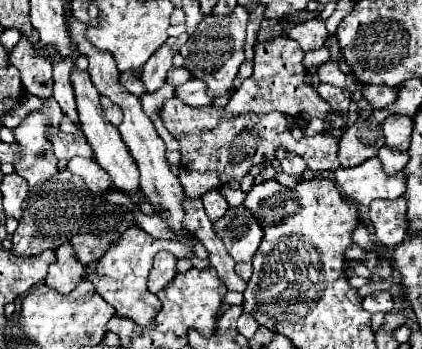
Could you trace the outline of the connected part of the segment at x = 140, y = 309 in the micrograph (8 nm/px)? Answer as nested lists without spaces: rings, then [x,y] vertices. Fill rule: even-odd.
[[[131,226],[121,236],[121,240],[117,244],[109,246],[105,256],[97,262],[97,272],[89,276],[89,280],[95,286],[95,290],[99,292],[99,296],[105,298],[111,306],[115,306],[117,316],[125,316],[125,318],[129,318],[141,326],[153,324],[157,312],[161,310],[161,302],[155,294],[151,294],[147,290],[147,278],[149,278],[149,272],[153,268],[153,258],[159,250],[171,252],[175,258],[189,258],[195,268],[207,268],[209,266],[209,262],[199,260],[187,246],[183,246],[179,242],[169,242],[169,240],[155,240],[145,230]]]

